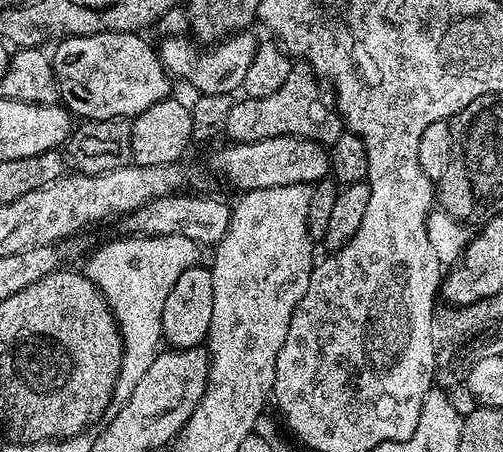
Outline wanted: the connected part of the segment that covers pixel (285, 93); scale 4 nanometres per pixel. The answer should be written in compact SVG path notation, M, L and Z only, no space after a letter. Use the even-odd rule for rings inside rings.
M292 63L289 78L273 94L266 98L239 98L232 103L227 119L225 136L236 144L248 144L274 136L298 136L304 140L315 140L329 146L341 138L345 130L339 108L335 104L334 91L315 75L310 64Z

